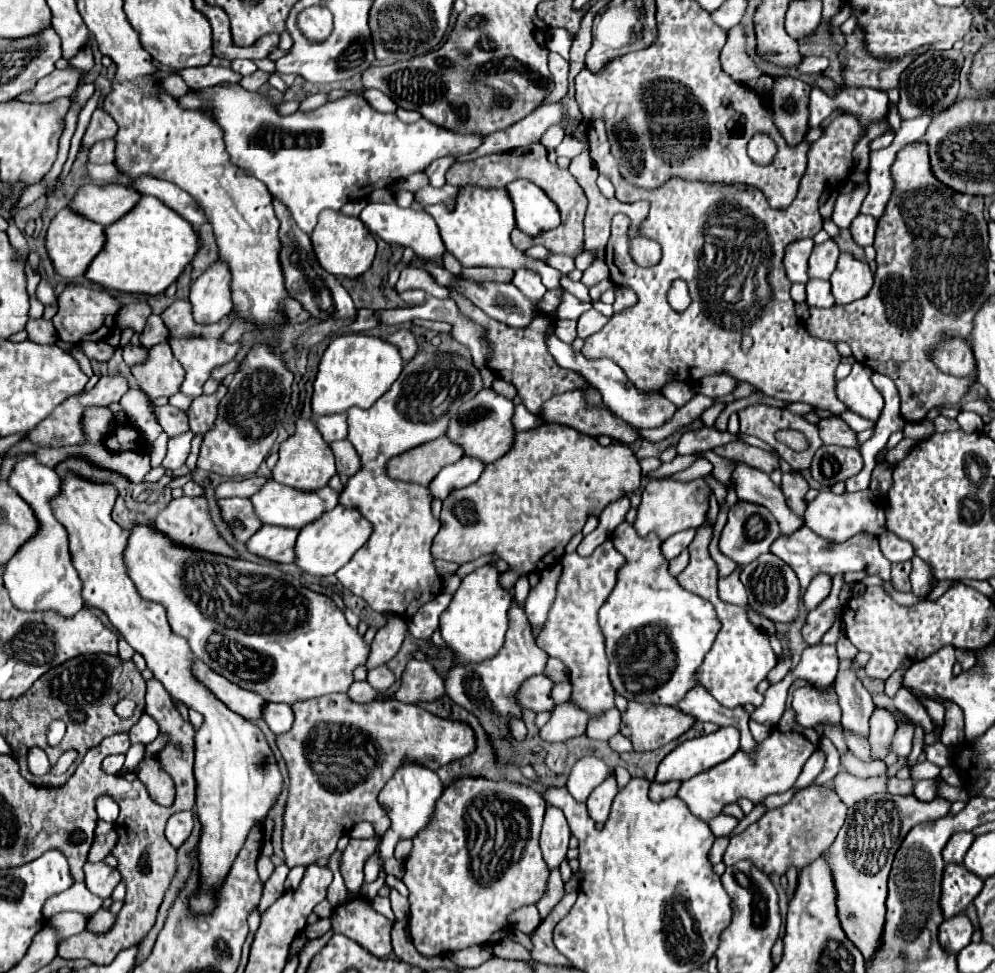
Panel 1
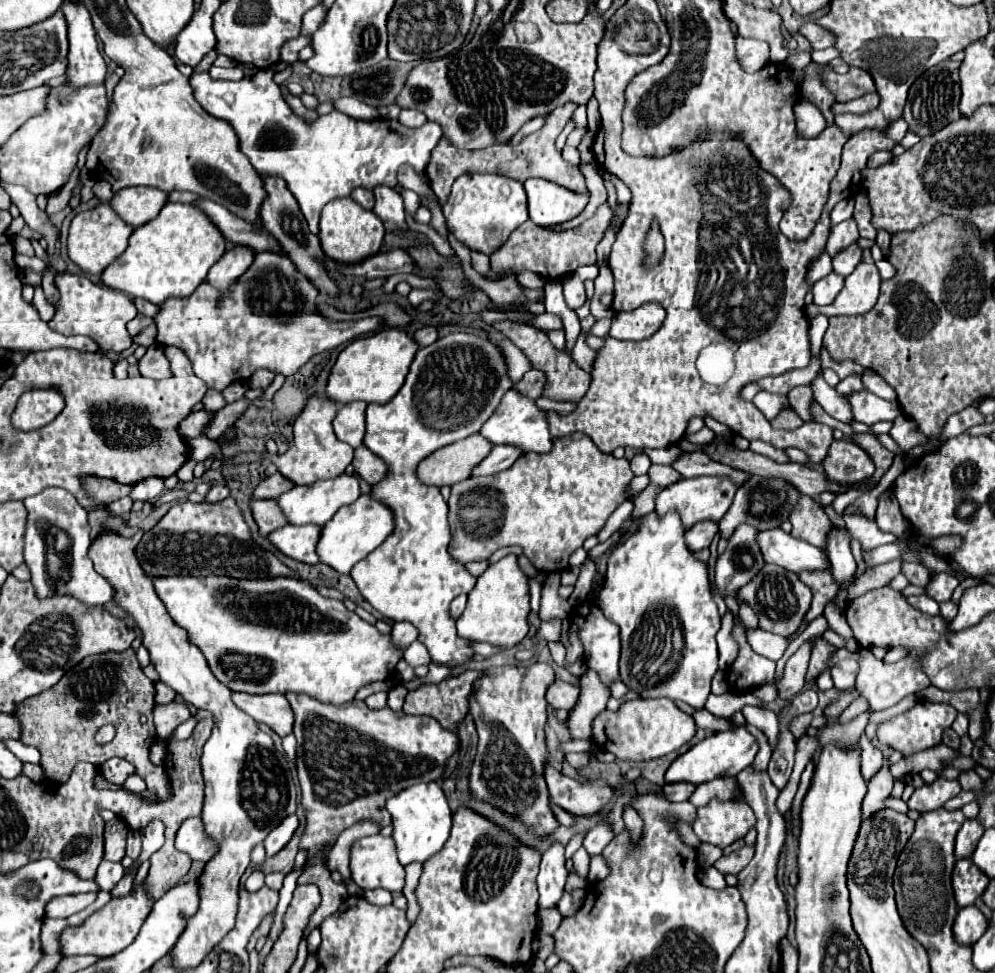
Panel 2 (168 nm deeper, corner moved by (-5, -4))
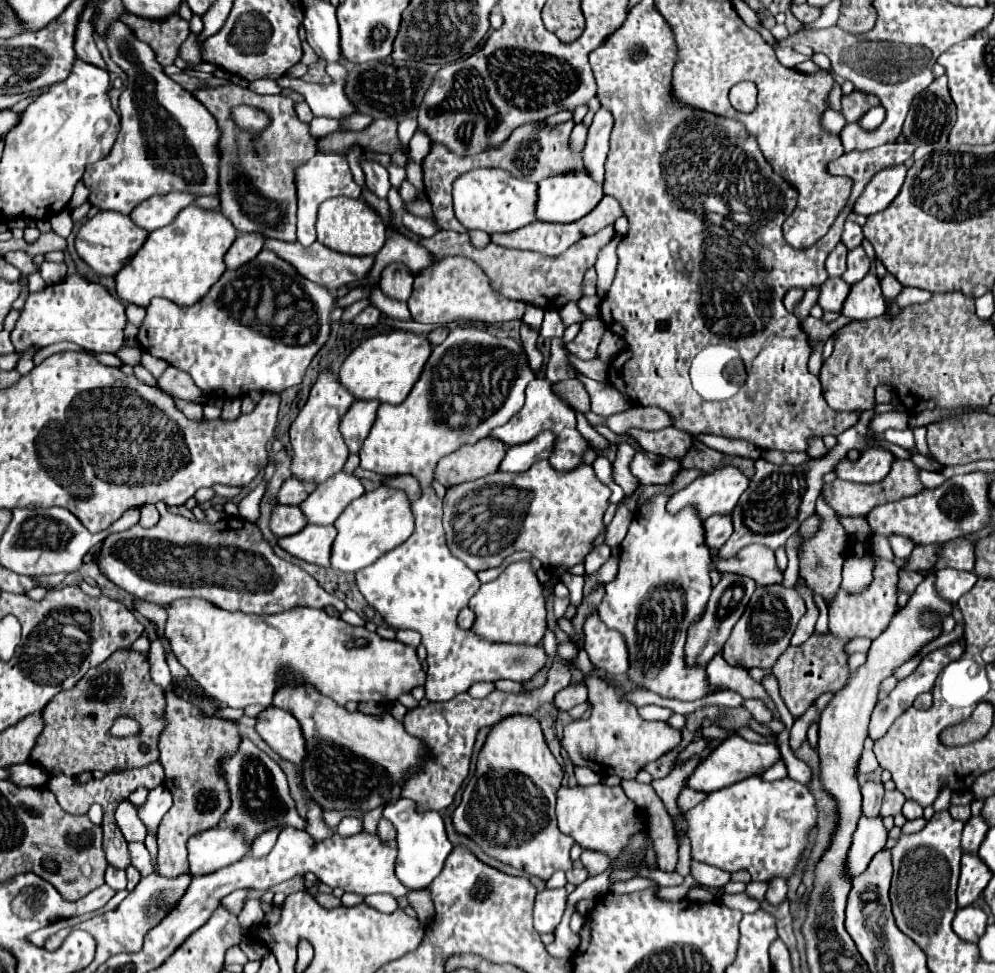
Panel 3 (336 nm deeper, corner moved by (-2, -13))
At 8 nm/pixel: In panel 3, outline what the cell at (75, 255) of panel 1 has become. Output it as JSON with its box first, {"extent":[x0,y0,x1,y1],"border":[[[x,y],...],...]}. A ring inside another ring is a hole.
{"extent":[74,211,148,277],"border":[[[100,211],[96,217],[88,219],[88,221],[80,227],[74,245],[76,245],[76,253],[80,255],[80,259],[86,261],[86,263],[94,269],[96,275],[112,277],[112,275],[116,275],[116,273],[132,259],[132,255],[142,247],[146,235],[148,235],[148,233],[146,233],[144,229],[136,227],[130,217],[120,215],[120,213],[116,213],[116,211]]]}

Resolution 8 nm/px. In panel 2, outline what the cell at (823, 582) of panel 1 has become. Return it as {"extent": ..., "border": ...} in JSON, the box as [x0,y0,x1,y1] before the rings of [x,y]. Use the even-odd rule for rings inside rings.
{"extent":[827,528,857,584],"border":[[[839,528],[831,530],[829,540],[827,540],[827,550],[829,550],[829,560],[831,560],[831,568],[833,568],[833,576],[837,584],[841,584],[843,578],[849,578],[857,570],[849,544],[851,544],[849,532],[839,530]]]}

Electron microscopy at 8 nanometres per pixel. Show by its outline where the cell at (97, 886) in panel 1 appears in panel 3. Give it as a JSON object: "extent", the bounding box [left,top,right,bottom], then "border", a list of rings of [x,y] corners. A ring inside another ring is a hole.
{"extent":[106,867,126,891],"border":[[[108,867],[108,869],[106,869],[106,885],[112,887],[114,891],[126,889],[126,873],[120,871],[120,869]]]}

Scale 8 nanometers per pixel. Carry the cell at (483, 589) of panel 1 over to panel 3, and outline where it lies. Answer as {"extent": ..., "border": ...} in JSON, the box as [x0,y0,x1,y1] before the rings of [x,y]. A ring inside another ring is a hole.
{"extent":[468,561,546,645],"border":[[[530,561],[510,563],[500,577],[484,583],[478,593],[470,599],[468,607],[474,611],[476,619],[470,627],[474,635],[488,639],[490,643],[528,643],[536,645],[544,637],[546,629],[546,605],[540,581],[530,567]]]}

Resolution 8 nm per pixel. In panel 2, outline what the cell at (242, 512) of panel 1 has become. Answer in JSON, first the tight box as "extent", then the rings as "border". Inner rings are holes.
{"extent":[251,500,289,536],"border":[[[253,500],[251,510],[253,510],[255,522],[259,524],[259,532],[263,536],[269,536],[273,530],[289,524],[277,500]]]}

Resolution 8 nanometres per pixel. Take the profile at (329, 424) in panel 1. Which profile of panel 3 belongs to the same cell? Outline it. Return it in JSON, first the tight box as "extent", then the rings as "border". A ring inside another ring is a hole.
{"extent":[340,401,378,453],"border":[[[354,401],[340,421],[340,433],[350,453],[358,453],[374,423],[378,401]]]}

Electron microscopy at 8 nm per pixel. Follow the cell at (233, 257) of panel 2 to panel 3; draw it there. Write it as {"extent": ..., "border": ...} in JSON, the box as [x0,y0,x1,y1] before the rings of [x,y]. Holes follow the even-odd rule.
{"extent":[226,233,264,269],"border":[[[242,233],[236,237],[236,241],[232,243],[232,247],[228,249],[226,253],[226,269],[236,269],[248,261],[252,261],[260,249],[262,249],[262,241],[264,237],[262,235],[256,235],[256,233]]]}

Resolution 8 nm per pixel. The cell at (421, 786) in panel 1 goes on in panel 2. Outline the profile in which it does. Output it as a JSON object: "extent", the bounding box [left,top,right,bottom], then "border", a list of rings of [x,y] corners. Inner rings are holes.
{"extent":[387,782,451,866],"border":[[[437,782],[419,784],[406,788],[387,800],[387,810],[393,818],[393,840],[397,844],[397,856],[403,866],[411,862],[427,862],[431,854],[437,854],[451,832],[451,810],[447,806],[445,794]]]}

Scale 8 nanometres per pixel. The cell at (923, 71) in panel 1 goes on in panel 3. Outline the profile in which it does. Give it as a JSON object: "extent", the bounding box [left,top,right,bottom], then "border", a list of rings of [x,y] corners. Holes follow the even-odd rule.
{"extent":[902,75,956,147],"border":[[[942,75],[912,101],[902,135],[914,145],[936,143],[944,147],[954,123],[956,105],[950,97],[946,75]]]}

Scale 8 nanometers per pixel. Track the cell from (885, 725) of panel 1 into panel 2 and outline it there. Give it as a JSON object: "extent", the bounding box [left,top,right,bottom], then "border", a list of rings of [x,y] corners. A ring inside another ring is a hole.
{"extent":[863,760,893,818],"border":[[[885,760],[883,770],[875,774],[875,778],[867,786],[867,794],[863,800],[863,818],[873,818],[877,812],[885,810],[883,800],[891,794],[893,788],[893,776],[889,774],[889,762]]]}

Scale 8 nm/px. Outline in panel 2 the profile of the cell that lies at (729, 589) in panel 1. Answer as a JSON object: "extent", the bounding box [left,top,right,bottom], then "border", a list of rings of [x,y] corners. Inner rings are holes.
{"extent":[716,609,739,670],"border":[[[728,609],[721,618],[721,628],[716,634],[716,641],[719,653],[719,668],[726,670],[733,663],[738,655],[739,647],[731,635],[733,628],[733,616]]]}

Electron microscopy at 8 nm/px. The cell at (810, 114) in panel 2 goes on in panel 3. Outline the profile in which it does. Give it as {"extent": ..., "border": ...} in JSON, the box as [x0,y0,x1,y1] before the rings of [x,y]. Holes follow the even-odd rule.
{"extent":[820,111,846,135],"border":[[[826,111],[822,117],[820,117],[820,125],[828,131],[828,133],[834,133],[838,135],[842,131],[842,127],[846,125],[846,119],[840,111]]]}

